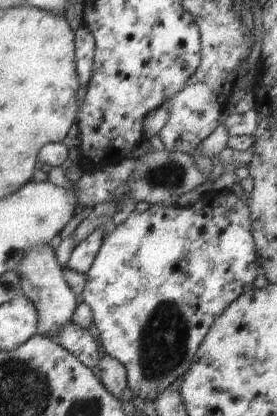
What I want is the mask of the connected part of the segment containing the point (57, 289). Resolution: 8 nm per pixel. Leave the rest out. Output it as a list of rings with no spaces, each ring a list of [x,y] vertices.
[[[50,244],[28,249],[20,261],[17,272],[20,276],[18,287],[32,302],[38,314],[37,333],[42,337],[50,337],[50,339],[58,337],[60,329],[71,322],[78,299],[74,295],[73,289],[64,281],[62,266],[56,259],[55,250],[50,247]]]

